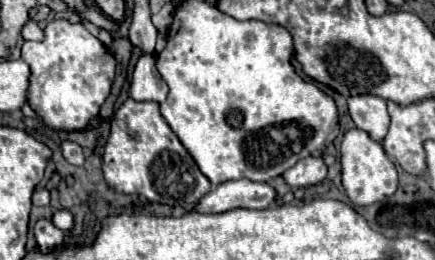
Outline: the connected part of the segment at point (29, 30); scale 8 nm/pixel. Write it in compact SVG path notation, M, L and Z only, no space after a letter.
M33 20L27 22L21 31L21 35L24 40L42 41L44 38L43 30Z

